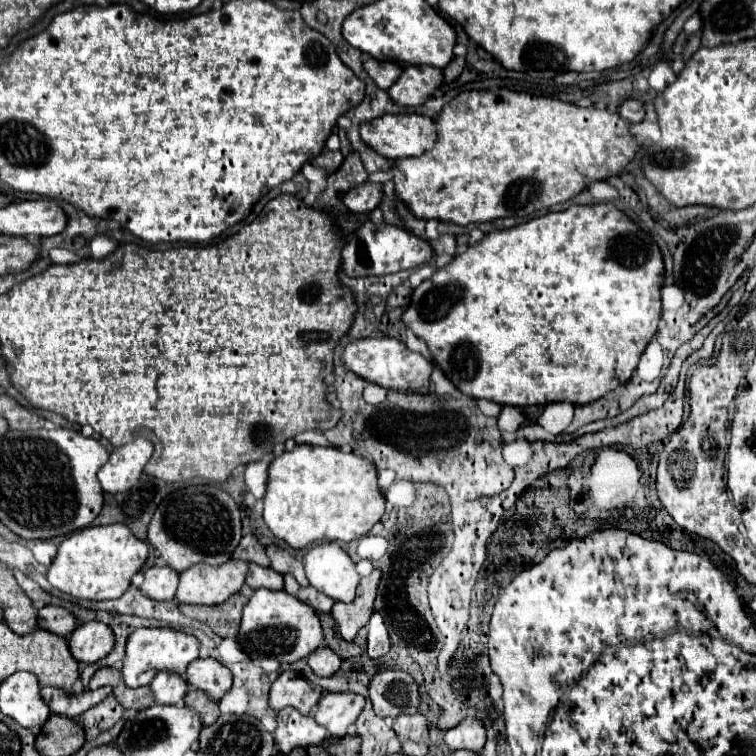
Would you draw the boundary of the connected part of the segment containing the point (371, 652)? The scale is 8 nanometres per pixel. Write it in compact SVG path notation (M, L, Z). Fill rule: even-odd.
M375 612L371 616L367 628L369 628L369 634L367 634L367 656L373 658L373 660L377 660L377 658L385 656L389 652L389 648L391 648L389 636L387 636L387 628L383 624L381 614Z

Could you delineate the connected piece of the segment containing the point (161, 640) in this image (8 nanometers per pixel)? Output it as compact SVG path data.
M139 628L127 638L121 674L129 688L139 688L149 684L159 670L183 674L187 664L197 660L197 656L199 656L199 640L191 634L171 628Z

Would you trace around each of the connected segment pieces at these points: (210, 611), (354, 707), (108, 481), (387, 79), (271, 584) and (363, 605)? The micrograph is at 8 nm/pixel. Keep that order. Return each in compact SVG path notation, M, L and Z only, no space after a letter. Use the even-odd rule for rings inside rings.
M233 594L219 606L189 606L189 604L181 604L179 610L181 610L183 616L195 618L195 620L207 624L221 638L229 638L229 636L233 638L237 634L237 630L239 630L241 610L243 610L245 604L247 604L245 596Z
M325 692L313 710L315 722L325 726L325 730L341 738L349 732L349 726L357 720L365 706L365 698L359 694L331 694Z
M135 438L129 444L115 448L97 478L103 492L119 494L133 488L143 472L143 466L153 454L153 444L145 438Z
M367 58L365 62L363 62L363 68L365 68L365 72L369 74L369 78L379 86L379 88L387 88L387 86L391 86L397 78L399 78L399 74L401 74L401 66L397 66L395 62L391 62L391 60L377 60L377 58Z
M249 564L249 572L245 578L245 584L253 590L267 588L267 590L283 590L283 576L277 574L271 568L263 568L257 564Z
M373 570L367 578L361 578L359 582L359 590L353 602L343 604L343 602L335 602L331 616L337 622L337 630L341 634L343 640L353 640L355 634L359 632L359 628L363 628L369 620L369 616L373 614L373 600L377 594L377 584L379 584L381 572Z

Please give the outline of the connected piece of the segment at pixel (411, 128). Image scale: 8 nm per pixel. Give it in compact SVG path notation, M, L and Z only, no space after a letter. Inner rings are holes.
M385 114L383 118L373 118L367 122L361 122L359 126L361 140L375 150L377 154L397 160L397 158L407 158L407 156L417 156L425 150L429 150L435 142L435 124L433 118L423 116L423 114Z

